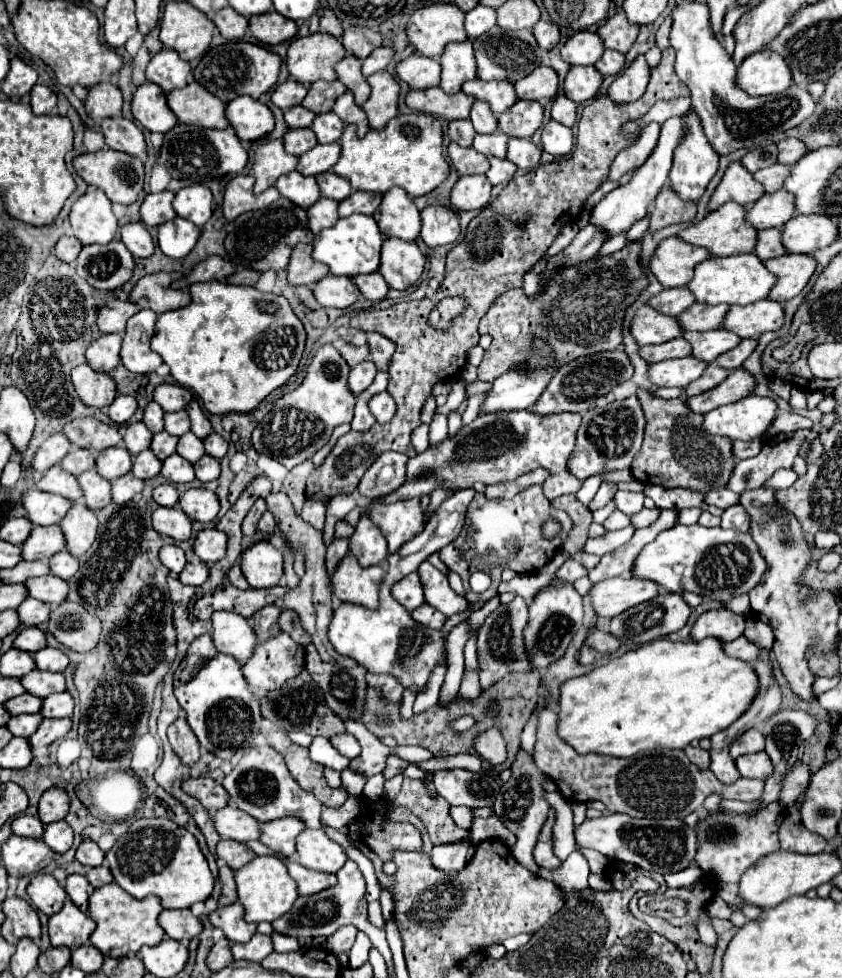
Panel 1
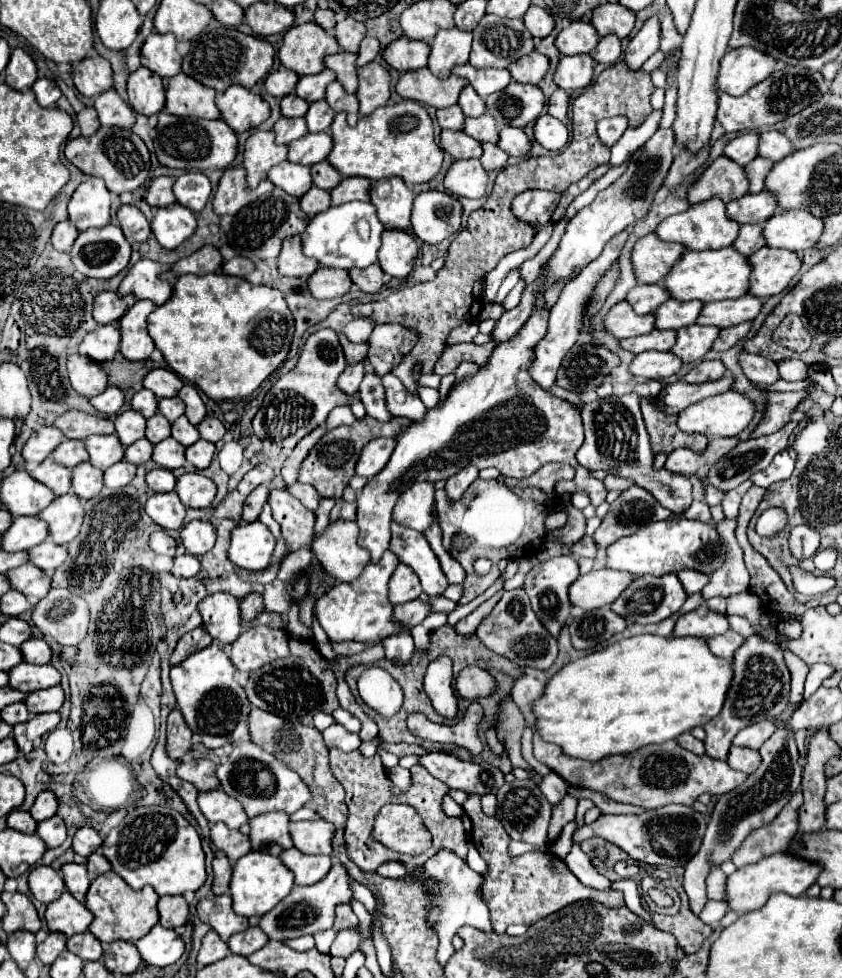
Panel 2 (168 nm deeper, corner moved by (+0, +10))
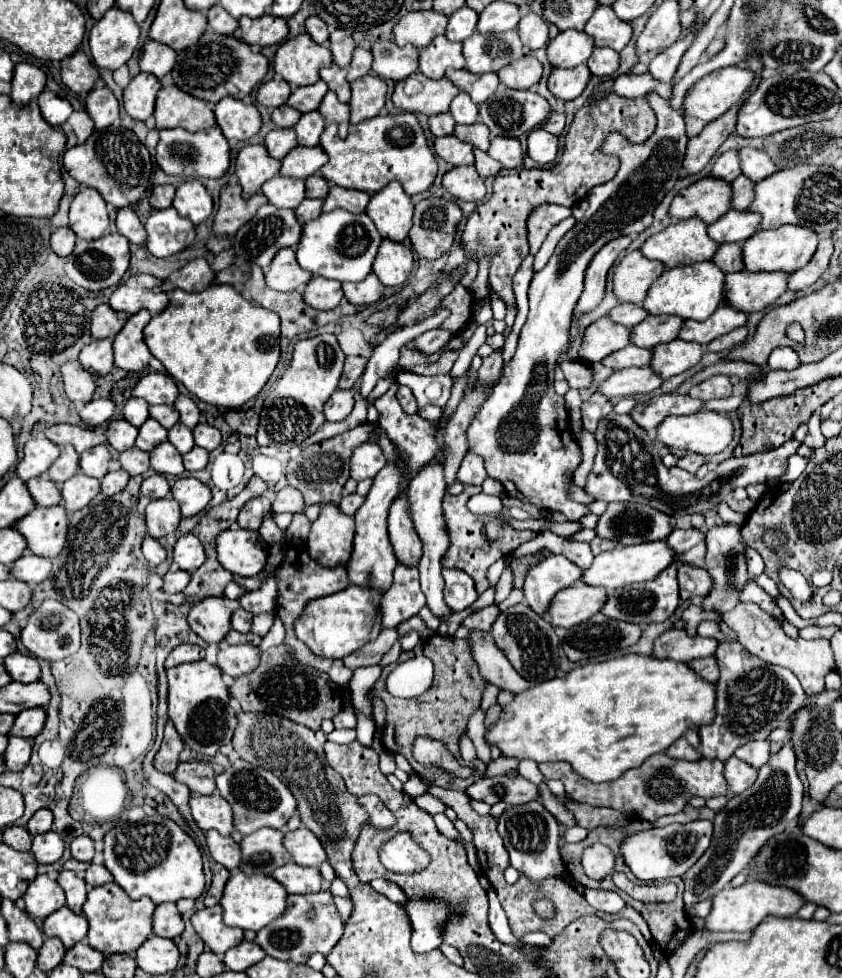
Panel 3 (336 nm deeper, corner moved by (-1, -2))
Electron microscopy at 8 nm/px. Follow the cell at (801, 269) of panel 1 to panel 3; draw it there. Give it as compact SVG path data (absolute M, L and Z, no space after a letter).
M730 273L726 277L726 301L744 313L770 307L788 287L788 273Z

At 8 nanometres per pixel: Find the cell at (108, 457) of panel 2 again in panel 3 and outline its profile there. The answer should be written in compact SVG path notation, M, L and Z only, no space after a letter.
M96 445L80 455L80 469L88 477L102 479L108 473L108 463L110 463L110 451L106 445Z

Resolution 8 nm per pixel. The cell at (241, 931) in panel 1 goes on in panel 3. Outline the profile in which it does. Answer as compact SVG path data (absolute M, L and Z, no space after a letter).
M220 905L204 907L202 911L196 911L192 915L192 925L194 925L196 933L208 945L208 949L212 953L216 953L218 957L222 957L228 949L232 949L244 941L242 931L236 927L224 925L222 917L224 917L224 909L220 909Z

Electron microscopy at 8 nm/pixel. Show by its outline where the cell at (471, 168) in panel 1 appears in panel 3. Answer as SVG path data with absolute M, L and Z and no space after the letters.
M454 135L448 137L440 137L434 141L434 151L452 167L460 167L460 165L474 165L474 147L460 141Z

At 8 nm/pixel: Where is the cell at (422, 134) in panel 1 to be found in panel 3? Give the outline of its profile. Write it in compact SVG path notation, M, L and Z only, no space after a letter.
M412 113L378 115L370 121L350 125L346 139L338 137L338 125L328 123L320 137L320 145L330 157L320 171L330 183L340 187L376 193L390 181L398 181L402 183L406 195L412 197L428 191L438 173L438 163L428 147L424 129Z

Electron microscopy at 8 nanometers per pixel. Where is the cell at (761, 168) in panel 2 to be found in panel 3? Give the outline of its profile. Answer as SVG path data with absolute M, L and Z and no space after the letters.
M740 175L738 179L732 181L732 191L734 191L734 201L732 207L738 211L748 209L748 205L752 205L752 197L754 197L754 181L748 181L748 177Z

